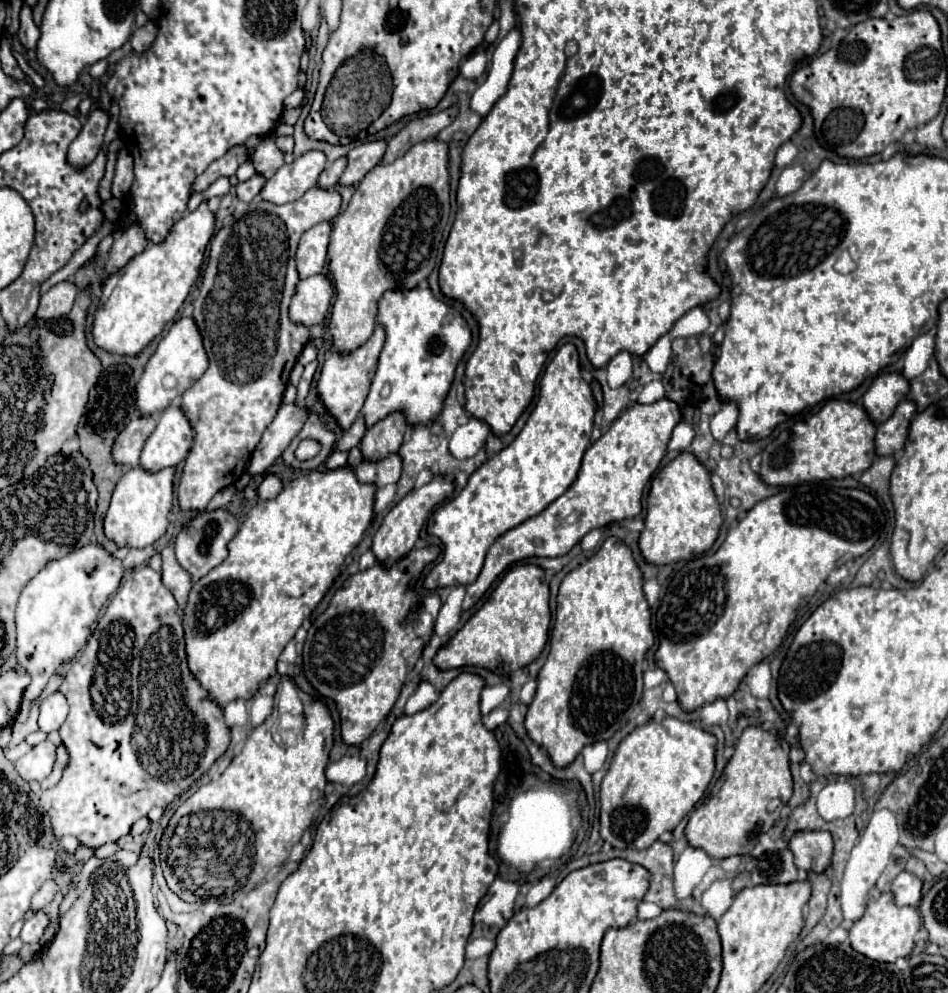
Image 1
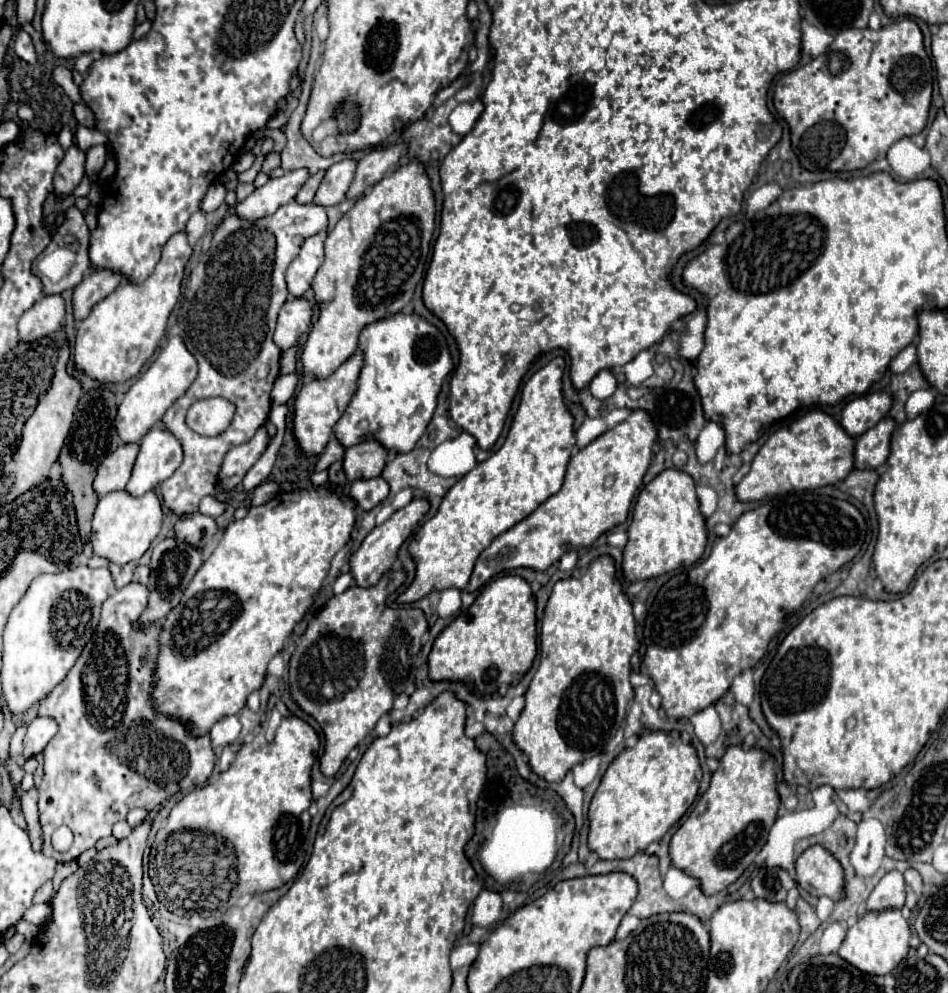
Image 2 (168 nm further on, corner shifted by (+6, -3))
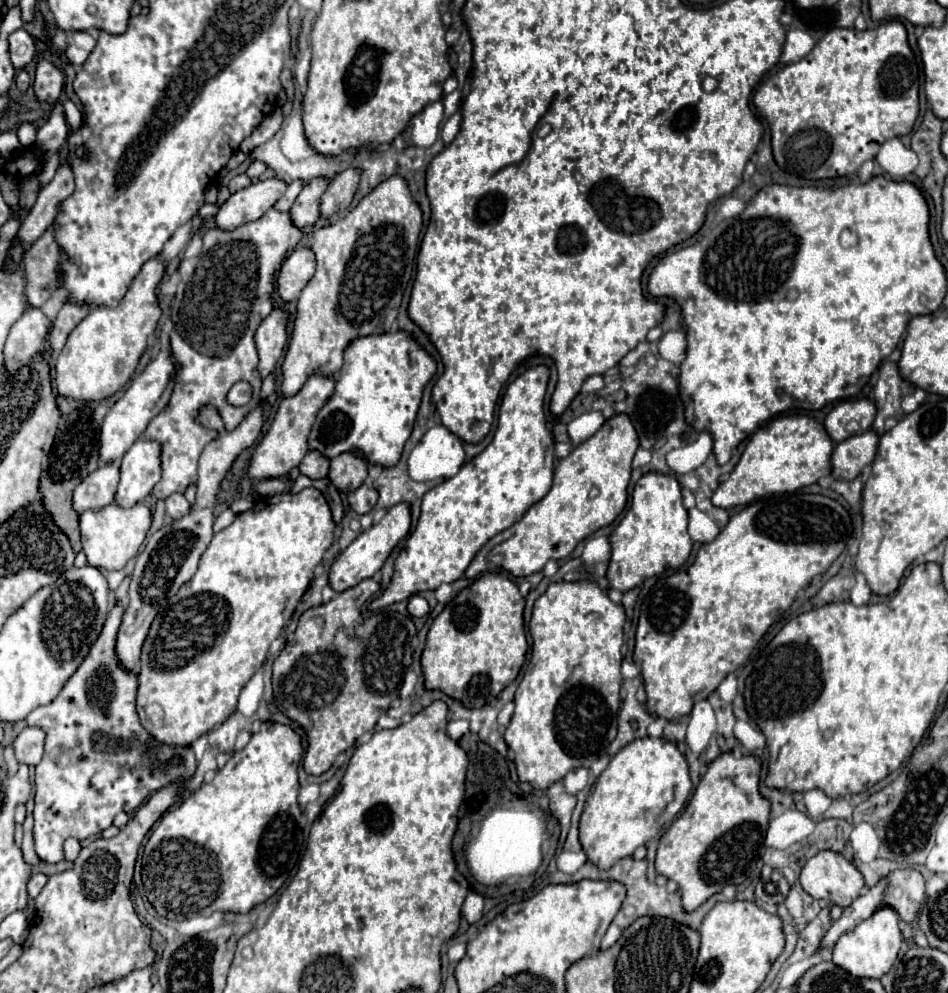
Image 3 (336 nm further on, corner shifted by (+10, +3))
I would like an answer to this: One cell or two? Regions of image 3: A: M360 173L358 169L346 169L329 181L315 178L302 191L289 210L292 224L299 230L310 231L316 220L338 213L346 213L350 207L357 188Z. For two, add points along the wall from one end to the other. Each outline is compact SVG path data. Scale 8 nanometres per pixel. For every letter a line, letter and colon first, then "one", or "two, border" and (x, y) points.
A: two, border (331, 181), (319, 198), (319, 216)

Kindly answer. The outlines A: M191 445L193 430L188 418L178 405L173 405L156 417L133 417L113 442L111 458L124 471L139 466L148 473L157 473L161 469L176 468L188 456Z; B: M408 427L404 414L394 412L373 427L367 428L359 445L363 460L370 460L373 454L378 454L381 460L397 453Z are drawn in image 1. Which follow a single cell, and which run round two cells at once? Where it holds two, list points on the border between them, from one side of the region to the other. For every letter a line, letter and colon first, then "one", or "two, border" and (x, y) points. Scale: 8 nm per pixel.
A: two, border (156, 417), (155, 426), (145, 440), (139, 455), (139, 465)
B: one

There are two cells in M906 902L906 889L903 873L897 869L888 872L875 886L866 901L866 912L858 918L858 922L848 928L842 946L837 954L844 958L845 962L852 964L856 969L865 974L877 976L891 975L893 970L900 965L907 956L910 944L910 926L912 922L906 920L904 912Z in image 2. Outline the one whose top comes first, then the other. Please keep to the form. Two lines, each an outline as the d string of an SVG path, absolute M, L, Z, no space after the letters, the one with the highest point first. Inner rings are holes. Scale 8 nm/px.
M897 869L888 872L870 893L866 908L870 910L886 910L898 908L904 910L906 902L906 889L903 873Z
M887 908L886 910L870 910L864 916L858 918L858 922L848 928L842 946L837 954L844 958L845 962L852 964L856 969L865 974L877 976L891 975L893 970L900 965L907 956L910 944L910 926L912 922L906 920L902 913L904 910L898 908Z

